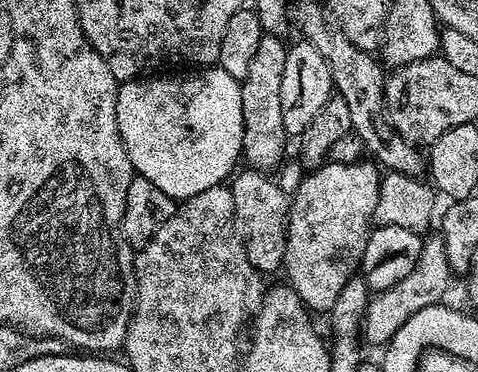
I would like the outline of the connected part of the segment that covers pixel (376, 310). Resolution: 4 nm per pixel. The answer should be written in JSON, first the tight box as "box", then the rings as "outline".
{"box":[364,233,453,346],"outline":[[[437,233],[430,234],[423,242],[421,256],[412,273],[403,277],[396,285],[389,289],[376,292],[367,304],[367,313],[364,319],[364,340],[371,346],[384,346],[389,343],[397,329],[401,327],[413,315],[421,309],[436,306],[442,302],[441,297],[449,287],[449,281],[453,279],[448,257],[445,256],[445,245],[442,236]]]}

